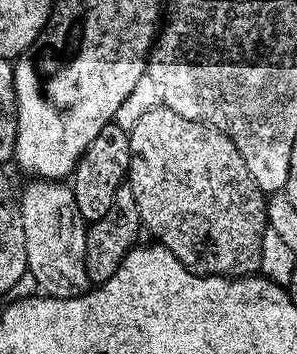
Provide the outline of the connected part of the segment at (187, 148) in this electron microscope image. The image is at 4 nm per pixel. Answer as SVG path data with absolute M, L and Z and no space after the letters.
M165 107L157 108L140 114L135 119L134 126L129 126L128 129L130 135L128 184L132 195L136 195L136 207L142 220L141 228L145 232L147 229L154 236L151 238L157 244L172 251L172 255L176 255L176 259L180 259L180 263L184 263L184 267L188 267L193 273L199 273L205 277L248 277L257 274L261 267L261 241L268 228L266 223L267 194L263 193L260 187L256 187L256 179L252 179L252 175L248 171L248 163L244 163L240 151L236 151L236 143L232 143L232 139L228 139L228 135L212 128L211 125L204 124L203 121L184 119L184 115L176 115L176 111Z

